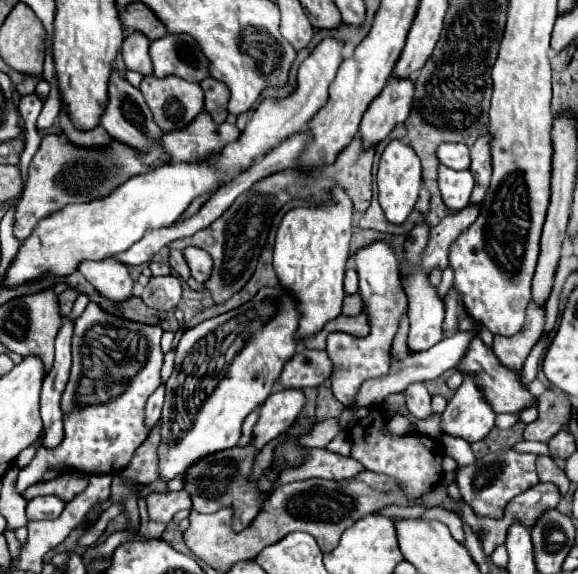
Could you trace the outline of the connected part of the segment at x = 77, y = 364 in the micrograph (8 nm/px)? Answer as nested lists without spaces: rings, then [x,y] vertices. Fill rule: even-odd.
[[[93,302],[87,304],[81,318],[75,320],[73,332],[73,368],[71,378],[67,382],[65,394],[61,398],[63,408],[63,424],[65,424],[65,440],[59,448],[47,450],[37,448],[35,458],[23,470],[19,470],[16,491],[22,495],[31,485],[41,480],[41,476],[49,470],[71,470],[81,474],[117,474],[121,468],[127,466],[135,450],[145,442],[147,428],[145,428],[145,402],[161,384],[161,366],[163,366],[163,352],[159,348],[163,330],[159,326],[145,326],[139,322],[131,322],[125,318],[111,316],[101,312],[101,308]],[[113,386],[125,386],[125,390],[113,398]]]

